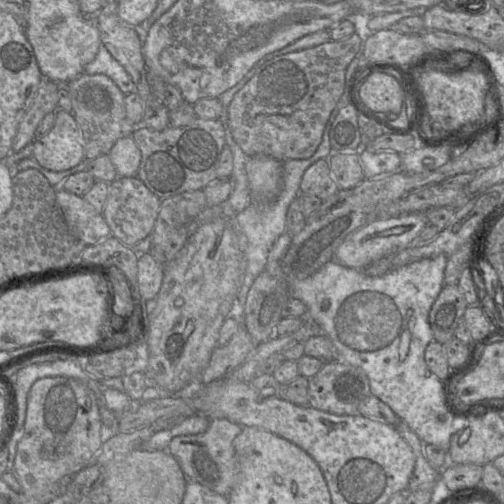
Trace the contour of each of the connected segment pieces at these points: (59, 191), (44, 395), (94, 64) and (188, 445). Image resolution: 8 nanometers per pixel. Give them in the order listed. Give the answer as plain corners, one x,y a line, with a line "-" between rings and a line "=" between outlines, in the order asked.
60,187
56,188
55,197
69,229
86,246
95,245
111,236
102,213
97,212
83,197
=
43,377
34,382
27,397
24,433
17,444
11,472
27,496
40,494
59,479
89,462
106,441
98,399
80,381
=
103,44
100,45
95,59
85,66
84,73
108,76
125,95
137,91
125,68
109,53
=
211,419
203,433
174,437
168,445
168,451
179,462
188,480
196,481
219,495
228,496
239,472
233,441
241,430
242,426
228,419

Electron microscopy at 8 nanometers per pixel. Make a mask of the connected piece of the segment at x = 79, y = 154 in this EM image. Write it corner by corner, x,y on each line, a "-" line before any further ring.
61,109
55,112
55,123
53,128
43,137
34,139
32,157
43,168
53,172
69,170
85,159
79,127
72,113
68,113

